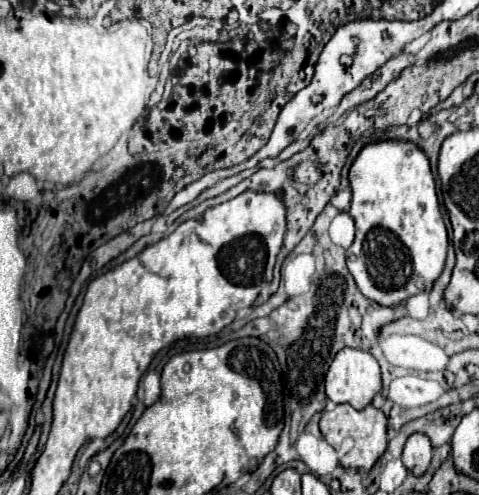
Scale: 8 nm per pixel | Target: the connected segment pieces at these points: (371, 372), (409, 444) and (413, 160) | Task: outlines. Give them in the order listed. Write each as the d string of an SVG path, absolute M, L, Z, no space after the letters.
M342 348L332 362L332 366L324 378L324 384L326 384L326 396L332 402L336 402L336 404L346 402L346 404L352 404L356 410L362 410L364 406L368 406L372 402L374 394L378 394L382 388L380 366L378 366L376 358L366 350Z
M412 434L406 440L404 452L402 452L402 462L404 466L420 476L426 472L426 468L430 466L430 458L432 458L432 444L428 442L428 438L424 438L424 434Z
M378 140L358 152L348 180L356 238L346 250L346 264L358 290L382 306L400 304L416 292L430 292L444 268L448 234L428 156L410 140Z

